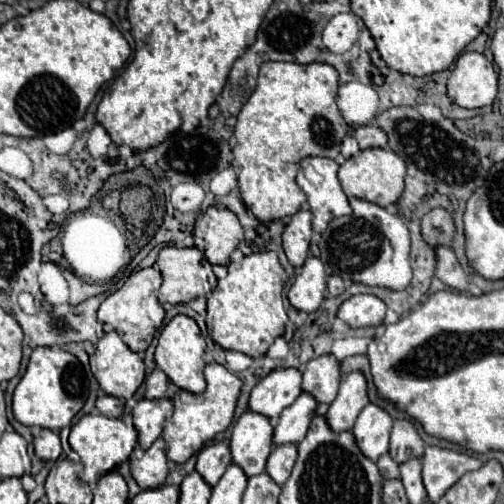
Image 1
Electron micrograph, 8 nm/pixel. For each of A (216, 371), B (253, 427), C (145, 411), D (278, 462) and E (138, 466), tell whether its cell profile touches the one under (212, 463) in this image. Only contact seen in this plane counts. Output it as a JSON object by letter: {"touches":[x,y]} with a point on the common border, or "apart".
{"A":{"touches":[204,446]},"B":{"touches":[230,452]},"C":"apart","D":"apart","E":"apart"}

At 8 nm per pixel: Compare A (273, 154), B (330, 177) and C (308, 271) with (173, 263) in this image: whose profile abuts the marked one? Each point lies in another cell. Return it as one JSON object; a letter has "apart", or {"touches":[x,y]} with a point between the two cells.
{"A":"apart","B":"apart","C":"apart"}

